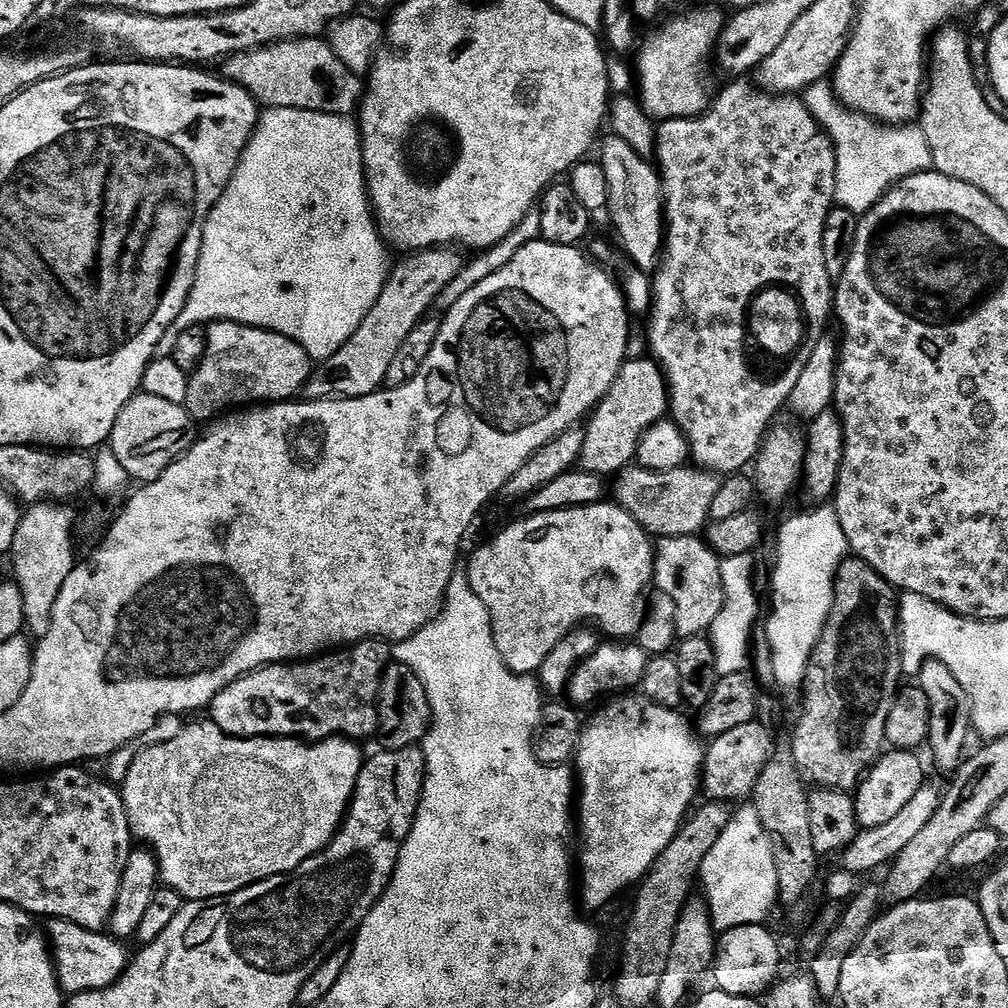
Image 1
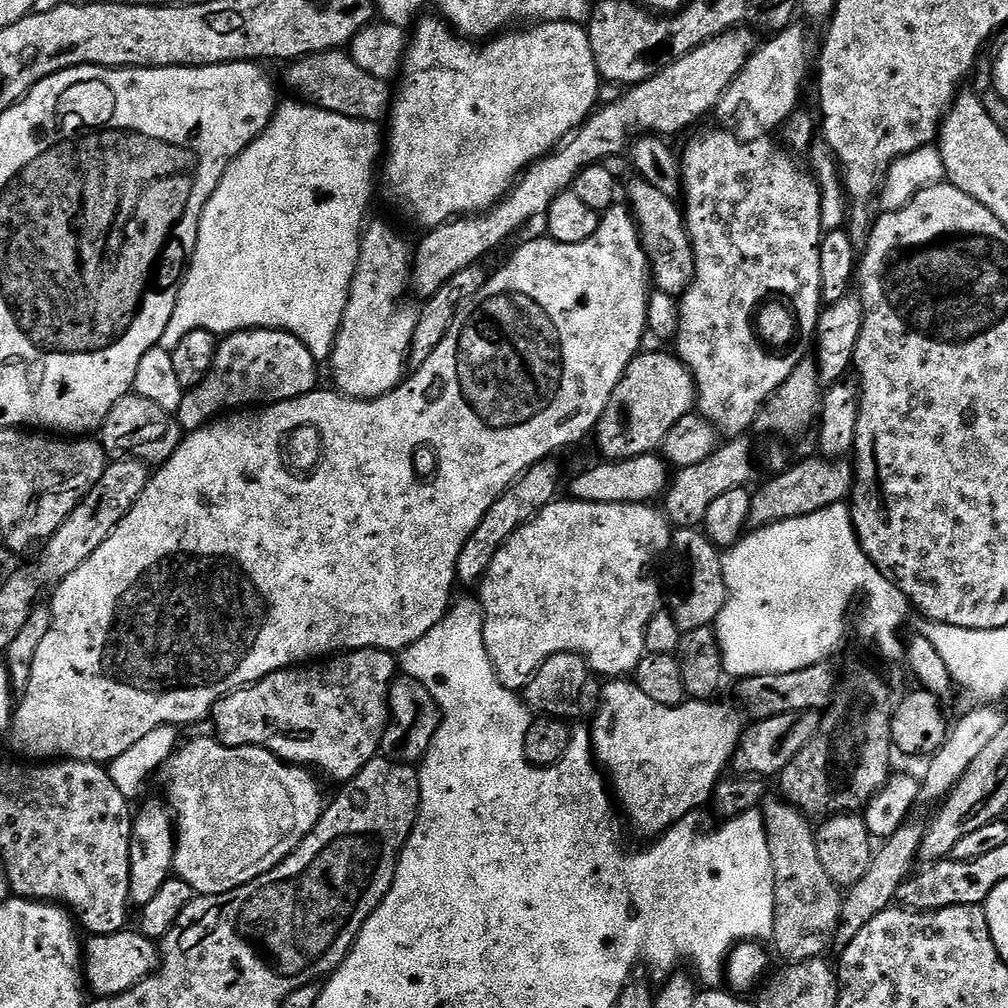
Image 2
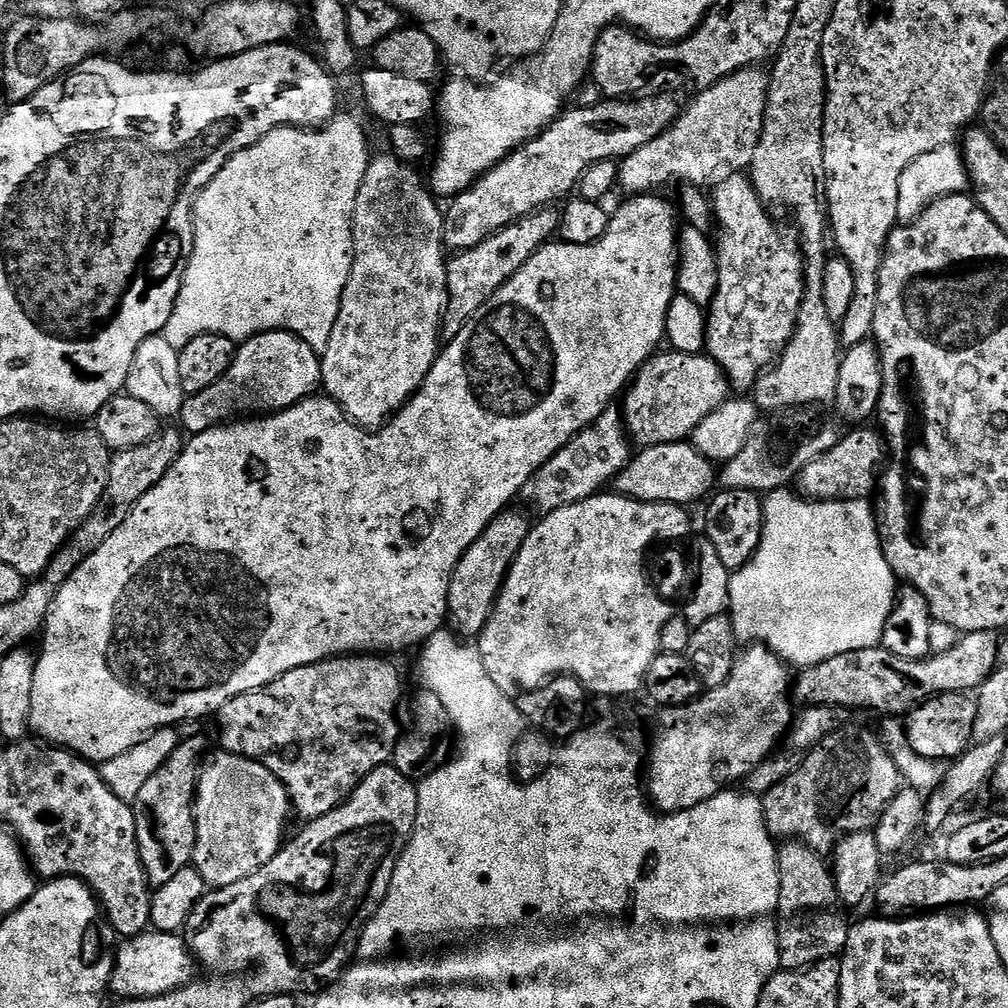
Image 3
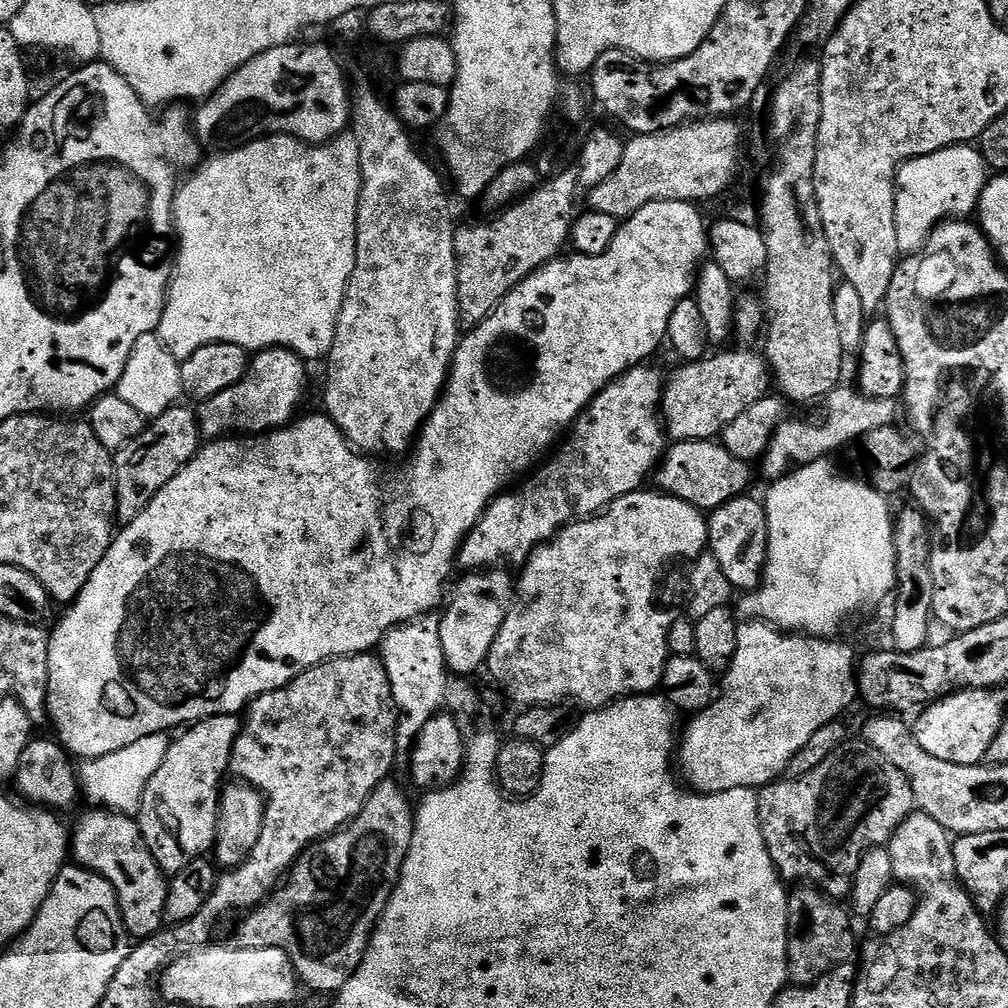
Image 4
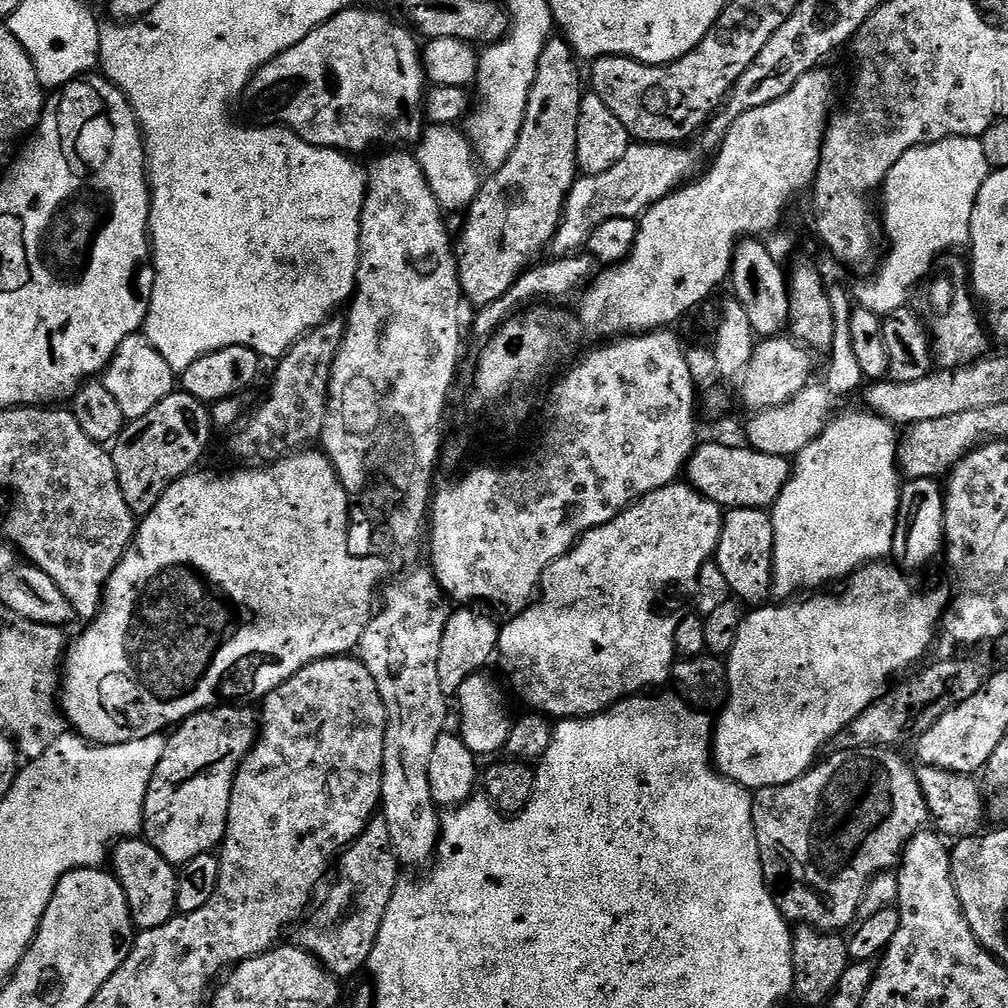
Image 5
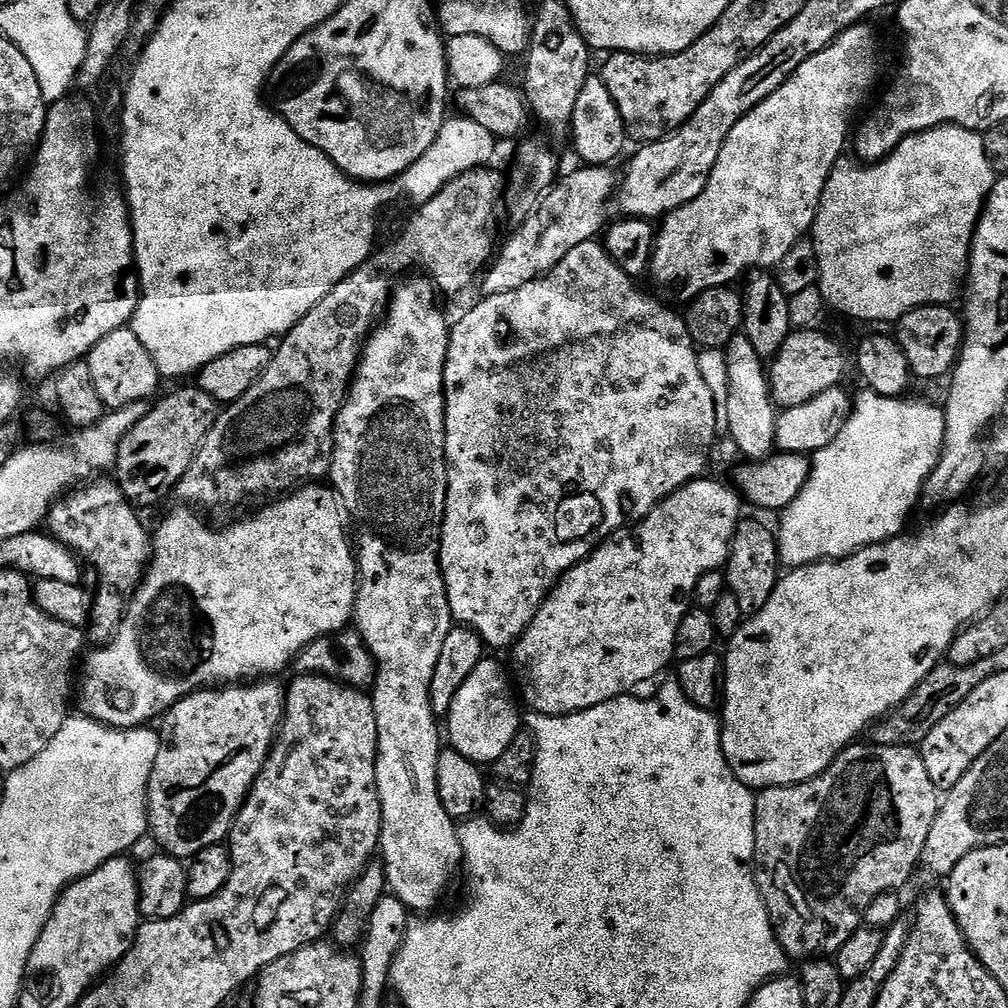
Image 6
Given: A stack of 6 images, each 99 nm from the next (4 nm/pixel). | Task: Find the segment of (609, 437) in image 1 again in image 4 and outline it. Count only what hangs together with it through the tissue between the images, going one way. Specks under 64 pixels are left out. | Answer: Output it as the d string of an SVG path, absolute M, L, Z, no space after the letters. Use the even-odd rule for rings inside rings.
M759 351L756 352L724 352L721 356L709 355L707 358L681 363L681 368L672 377L667 377L662 393L662 423L667 435L673 441L716 440L724 428L730 426L744 410L748 410L750 406L769 395L768 361Z

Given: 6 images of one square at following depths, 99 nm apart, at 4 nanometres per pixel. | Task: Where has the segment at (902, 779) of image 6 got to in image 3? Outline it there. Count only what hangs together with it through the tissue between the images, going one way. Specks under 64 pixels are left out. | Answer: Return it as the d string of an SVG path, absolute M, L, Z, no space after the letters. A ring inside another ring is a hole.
M875 731L864 732L861 736L844 736L845 734L837 734L828 736L822 743L813 748L803 757L802 763L798 770L794 770L794 774L790 774L790 778L786 778L786 782L782 782L778 786L774 786L774 790L770 790L762 798L764 801L764 821L768 827L768 832L781 841L798 840L808 848L812 848L821 854L835 853L845 838L850 834L858 834L859 832L871 832L875 829L876 824L880 821L880 815L884 813L886 808L890 806L892 799L900 793L902 787L902 777L898 766L894 766L894 758L890 758L890 754L884 749L884 743L880 740L879 735Z

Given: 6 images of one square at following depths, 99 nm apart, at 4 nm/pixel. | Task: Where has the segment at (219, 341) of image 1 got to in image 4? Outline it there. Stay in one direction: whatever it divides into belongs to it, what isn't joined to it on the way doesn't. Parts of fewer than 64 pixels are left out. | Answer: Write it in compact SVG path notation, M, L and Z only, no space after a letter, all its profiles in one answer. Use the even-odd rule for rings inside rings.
M266 348L255 353L249 359L244 377L234 382L230 390L222 390L222 394L214 394L214 398L199 401L195 414L200 421L201 437L211 442L237 434L267 434L291 424L308 380L304 367L304 357L288 348Z

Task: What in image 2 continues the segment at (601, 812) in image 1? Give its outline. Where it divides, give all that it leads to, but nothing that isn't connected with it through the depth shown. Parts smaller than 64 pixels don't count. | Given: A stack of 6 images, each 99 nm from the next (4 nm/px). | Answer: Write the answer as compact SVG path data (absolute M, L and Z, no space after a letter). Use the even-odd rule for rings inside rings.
M612 678L605 684L608 685L600 696L601 708L596 712L596 721L590 724L594 755L599 767L610 777L615 799L626 820L628 815L627 823L632 823L642 835L652 836L648 838L659 837L680 820L689 819L695 808L703 804L705 807L711 801L712 791L725 775L724 767L733 763L746 731L745 715L739 707L706 700L687 699L678 706L662 706L662 702L653 702L642 694L628 678Z

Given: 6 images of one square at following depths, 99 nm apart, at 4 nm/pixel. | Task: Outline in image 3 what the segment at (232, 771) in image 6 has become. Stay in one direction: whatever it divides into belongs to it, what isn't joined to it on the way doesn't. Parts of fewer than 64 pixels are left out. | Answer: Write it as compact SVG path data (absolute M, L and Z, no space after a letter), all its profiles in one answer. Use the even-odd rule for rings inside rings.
M192 736L173 747L170 758L138 790L134 801L136 837L144 872L153 889L170 882L178 870L189 867L196 854L196 782L202 764L204 740Z

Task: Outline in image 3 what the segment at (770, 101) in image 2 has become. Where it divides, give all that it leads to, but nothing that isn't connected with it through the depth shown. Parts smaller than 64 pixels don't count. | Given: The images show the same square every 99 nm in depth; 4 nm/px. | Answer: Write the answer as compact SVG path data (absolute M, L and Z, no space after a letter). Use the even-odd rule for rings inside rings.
M755 67L744 68L741 72L718 81L714 86L703 89L697 95L700 97L689 106L688 110L685 113L683 111L662 135L654 138L654 142L646 142L646 146L634 150L634 154L619 161L619 187L625 188L628 194L652 194L657 190L664 190L660 188L666 187L667 184L676 183L680 186L708 190L726 178L743 173L751 165L754 150L760 141L768 106L769 85L769 73Z

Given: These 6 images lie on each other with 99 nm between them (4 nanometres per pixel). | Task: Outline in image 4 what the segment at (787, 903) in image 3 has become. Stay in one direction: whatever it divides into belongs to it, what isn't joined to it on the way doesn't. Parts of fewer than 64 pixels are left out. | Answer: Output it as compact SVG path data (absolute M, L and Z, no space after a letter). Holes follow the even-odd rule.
M811 886L793 888L796 889L788 892L788 979L793 985L799 986L818 982L818 978L834 970L834 966L849 963L857 955L858 940L856 944L856 936L852 933L853 917L843 903L825 896L818 888Z

